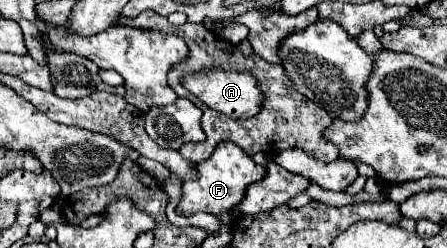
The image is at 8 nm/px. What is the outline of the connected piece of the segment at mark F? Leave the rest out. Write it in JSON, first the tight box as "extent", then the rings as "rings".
{"extent":[177,142,267,216],"rings":[[[223,142],[219,148],[213,152],[213,156],[201,164],[197,164],[197,170],[201,174],[199,180],[187,180],[183,182],[183,198],[177,206],[177,214],[183,216],[193,216],[197,212],[207,212],[207,214],[225,214],[231,212],[245,196],[247,188],[259,180],[265,178],[267,170],[259,164],[255,164],[239,146],[233,142]]]}

